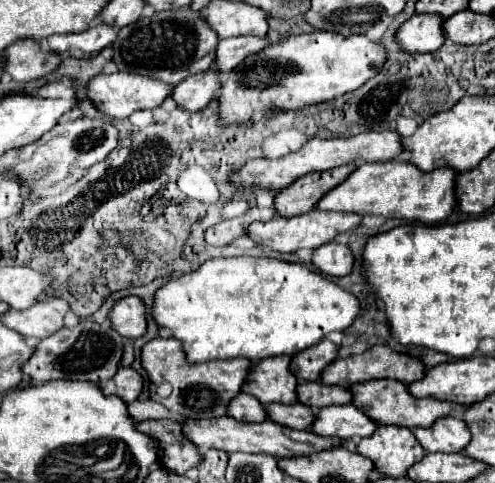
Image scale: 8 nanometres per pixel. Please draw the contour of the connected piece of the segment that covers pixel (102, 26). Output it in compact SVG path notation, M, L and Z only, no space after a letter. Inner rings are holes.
M99 22L95 26L91 26L85 32L77 32L77 34L59 34L59 36L51 36L47 38L51 50L63 54L71 54L77 58L89 58L93 52L101 52L103 48L107 48L109 44L113 44L117 38L117 30L105 22Z

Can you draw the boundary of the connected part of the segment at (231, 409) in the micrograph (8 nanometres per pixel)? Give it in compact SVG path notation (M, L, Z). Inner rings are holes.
M237 394L229 406L227 406L227 414L239 422L263 422L267 420L267 416L263 414L263 404L247 394Z

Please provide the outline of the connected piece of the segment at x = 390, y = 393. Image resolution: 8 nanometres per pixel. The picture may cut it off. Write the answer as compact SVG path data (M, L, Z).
M395 380L359 382L355 386L349 386L349 392L353 394L351 404L363 410L367 416L371 416L371 420L375 420L379 426L395 424L395 426L405 426L413 430L419 426L431 426L439 416L447 416L449 412L461 414L465 410L465 406L459 406L459 404L447 404L447 402L439 402L433 398L413 398L407 386Z

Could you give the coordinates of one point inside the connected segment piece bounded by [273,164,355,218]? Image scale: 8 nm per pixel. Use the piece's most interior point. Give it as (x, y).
(302, 195)

